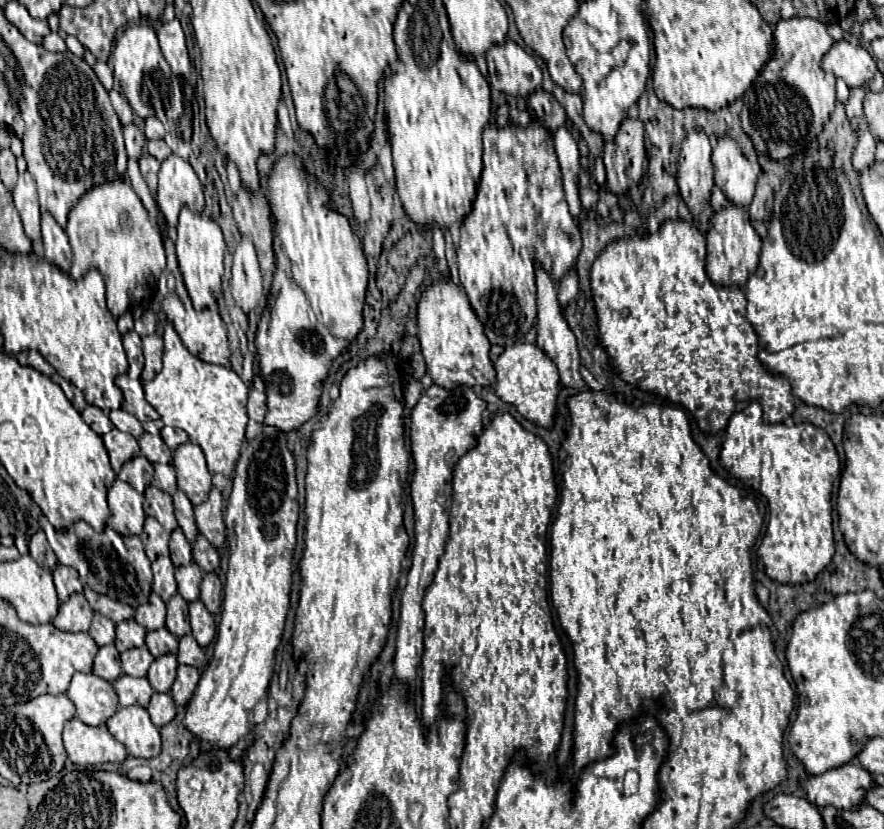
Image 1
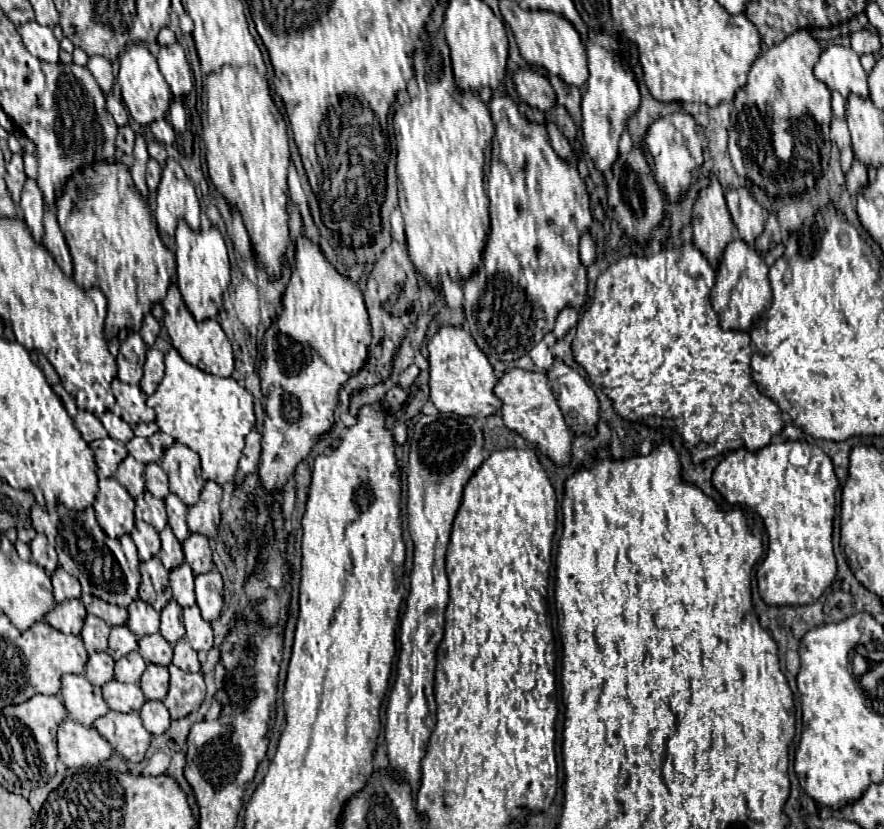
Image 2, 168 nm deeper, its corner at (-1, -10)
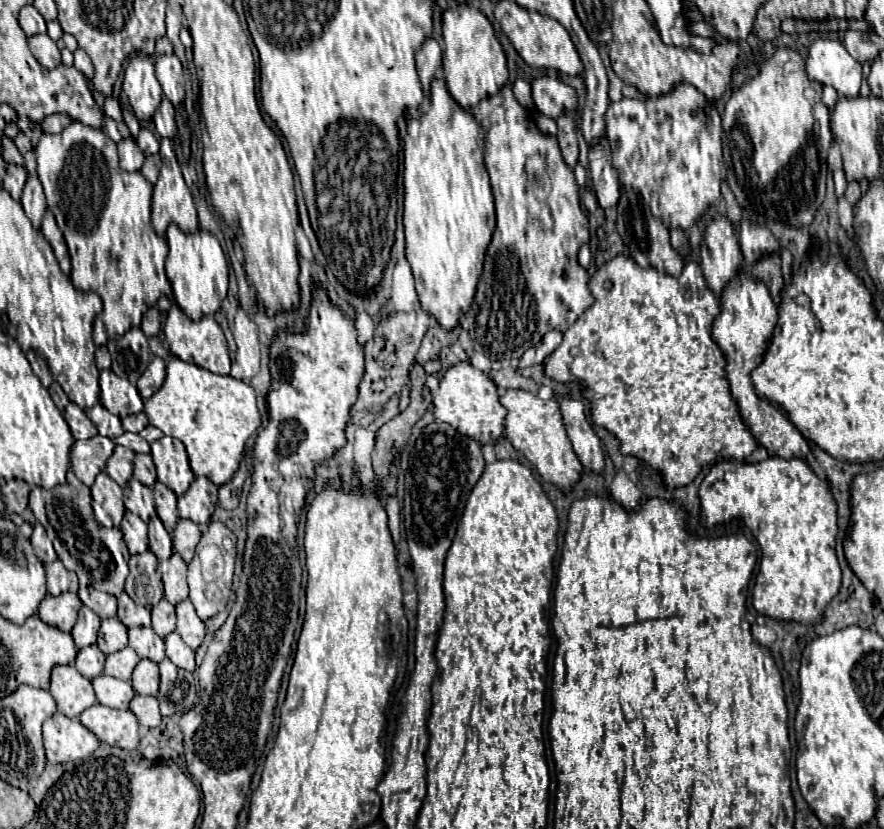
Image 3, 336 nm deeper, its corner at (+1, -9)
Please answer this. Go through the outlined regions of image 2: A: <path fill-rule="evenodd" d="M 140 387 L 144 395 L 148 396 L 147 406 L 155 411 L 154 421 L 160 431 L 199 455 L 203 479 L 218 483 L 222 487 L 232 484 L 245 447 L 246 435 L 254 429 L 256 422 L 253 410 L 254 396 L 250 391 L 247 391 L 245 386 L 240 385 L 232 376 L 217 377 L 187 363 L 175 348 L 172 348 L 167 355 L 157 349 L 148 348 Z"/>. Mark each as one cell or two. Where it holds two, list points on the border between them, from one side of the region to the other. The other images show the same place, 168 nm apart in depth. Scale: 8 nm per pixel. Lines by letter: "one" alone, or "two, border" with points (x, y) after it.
A: two, border (164, 355), (162, 378), (155, 390), (148, 396)

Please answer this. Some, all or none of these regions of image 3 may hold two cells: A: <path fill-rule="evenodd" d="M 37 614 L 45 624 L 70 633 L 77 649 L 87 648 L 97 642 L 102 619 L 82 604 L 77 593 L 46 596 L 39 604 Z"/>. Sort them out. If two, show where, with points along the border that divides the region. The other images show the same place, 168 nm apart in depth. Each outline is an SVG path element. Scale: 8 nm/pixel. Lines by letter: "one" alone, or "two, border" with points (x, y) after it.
A: two, border (84, 605), (77, 613), (70, 632)

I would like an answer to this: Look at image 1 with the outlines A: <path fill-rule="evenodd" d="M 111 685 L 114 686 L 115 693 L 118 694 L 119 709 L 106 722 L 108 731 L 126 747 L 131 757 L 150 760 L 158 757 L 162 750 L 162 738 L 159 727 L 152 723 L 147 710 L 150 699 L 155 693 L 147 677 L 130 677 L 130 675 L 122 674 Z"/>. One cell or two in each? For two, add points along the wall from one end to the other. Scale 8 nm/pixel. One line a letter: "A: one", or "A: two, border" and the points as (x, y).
A: two, border (119, 706), (140, 704), (146, 708)

